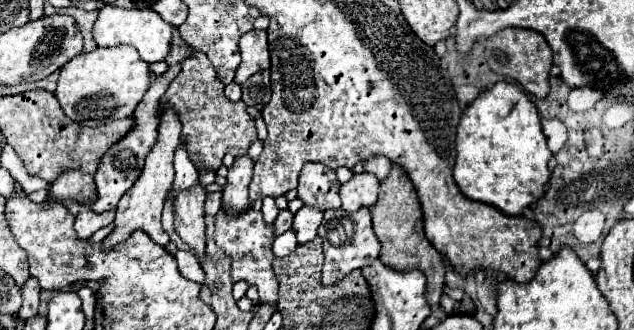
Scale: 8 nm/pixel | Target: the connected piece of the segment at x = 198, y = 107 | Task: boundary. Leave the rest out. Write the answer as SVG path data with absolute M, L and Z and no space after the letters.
M195 51L195 55L187 57L185 63L181 63L181 73L171 81L159 105L159 113L163 113L165 109L177 111L183 125L181 143L185 145L195 167L215 173L227 153L231 153L233 157L241 157L257 139L255 119L247 113L247 105L227 99L223 87L225 85L217 79L215 67L209 63L209 57L201 51Z

